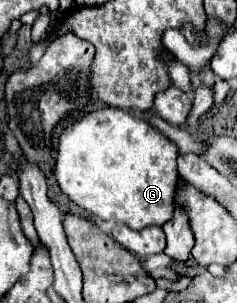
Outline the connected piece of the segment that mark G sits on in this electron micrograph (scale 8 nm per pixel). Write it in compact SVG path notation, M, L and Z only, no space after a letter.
M106 107L84 115L60 133L54 175L70 201L94 217L116 221L118 225L110 233L112 239L138 259L146 259L166 247L162 225L174 215L176 157L178 147L148 121L128 111Z

